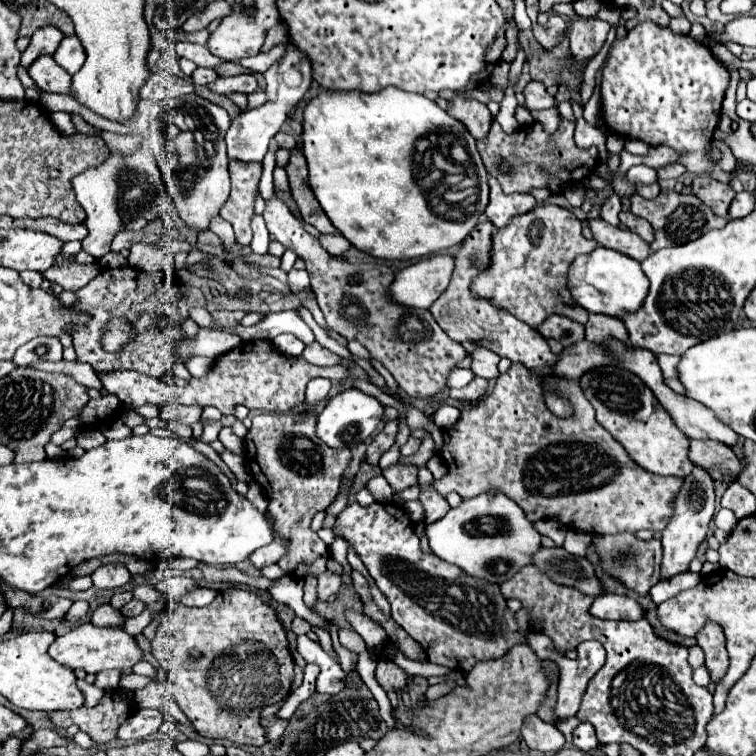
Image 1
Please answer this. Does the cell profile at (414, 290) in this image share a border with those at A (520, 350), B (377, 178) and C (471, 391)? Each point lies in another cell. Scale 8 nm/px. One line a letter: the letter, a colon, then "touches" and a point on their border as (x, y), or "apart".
A: touches (448, 283)
B: touches (438, 252)
C: apart

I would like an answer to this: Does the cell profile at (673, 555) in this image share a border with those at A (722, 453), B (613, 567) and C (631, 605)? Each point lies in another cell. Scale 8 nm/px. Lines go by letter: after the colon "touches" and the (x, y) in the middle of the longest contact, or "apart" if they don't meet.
A: touches (706, 471)
B: touches (662, 558)
C: apart

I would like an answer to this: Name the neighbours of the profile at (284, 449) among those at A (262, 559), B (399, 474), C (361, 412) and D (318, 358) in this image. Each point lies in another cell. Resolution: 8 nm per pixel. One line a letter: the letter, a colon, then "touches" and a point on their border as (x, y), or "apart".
A: touches (286, 538)
B: apart
C: touches (323, 440)
D: apart

